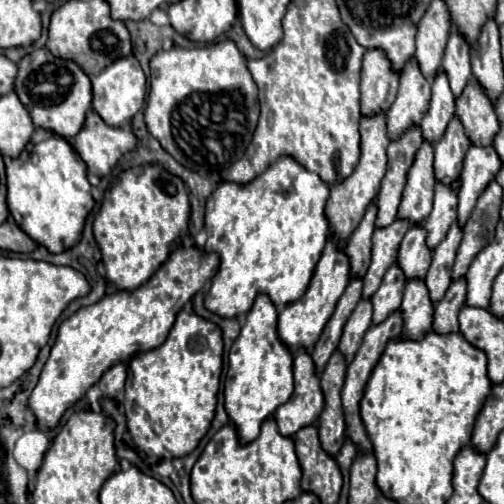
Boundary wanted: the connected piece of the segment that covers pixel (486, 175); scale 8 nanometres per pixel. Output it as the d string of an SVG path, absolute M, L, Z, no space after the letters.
M472 146L464 158L458 190L458 226L462 228L472 214L472 208L484 188L496 178L500 170L500 158L496 158L494 146Z

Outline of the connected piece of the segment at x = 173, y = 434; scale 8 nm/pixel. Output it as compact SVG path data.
M180 312L166 342L154 350L136 354L128 362L130 390L126 396L126 428L132 444L164 460L188 456L210 428L216 410L216 394L222 374L222 332L216 324L188 312Z

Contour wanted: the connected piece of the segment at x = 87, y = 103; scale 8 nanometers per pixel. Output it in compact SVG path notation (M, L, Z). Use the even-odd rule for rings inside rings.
M48 48L34 50L20 60L14 92L18 94L24 108L30 112L30 118L36 128L52 130L66 140L72 140L80 132L84 124L82 118L92 106L90 78L82 72L82 68L76 62L62 60L54 56Z

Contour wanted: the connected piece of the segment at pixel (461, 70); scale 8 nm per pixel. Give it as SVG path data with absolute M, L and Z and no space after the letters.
M456 30L450 32L448 46L442 60L442 70L448 76L454 98L458 98L464 92L472 72L470 72L470 48Z

